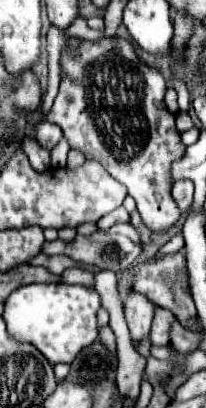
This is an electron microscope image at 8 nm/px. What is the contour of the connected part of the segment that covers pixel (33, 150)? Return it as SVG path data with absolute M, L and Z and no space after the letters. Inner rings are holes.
M26 136L22 142L22 148L33 169L43 171L43 169L50 167L50 151L42 148L35 139Z

